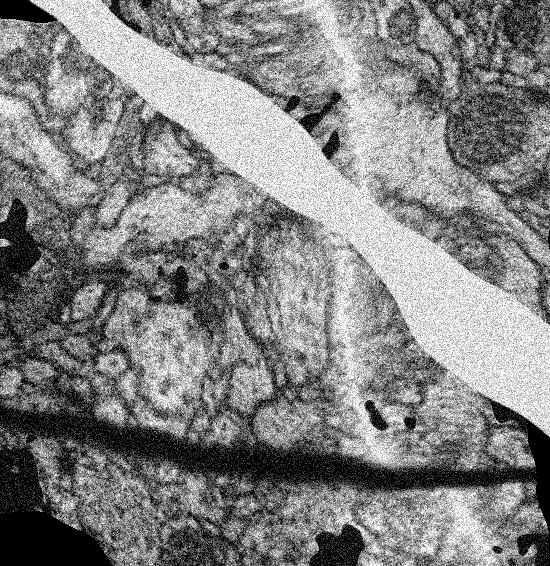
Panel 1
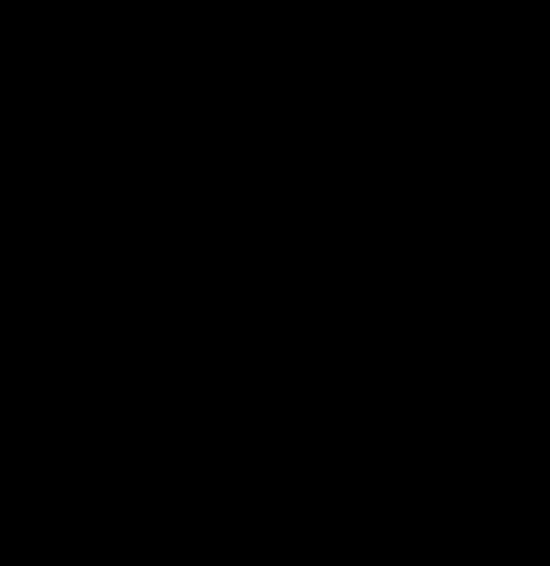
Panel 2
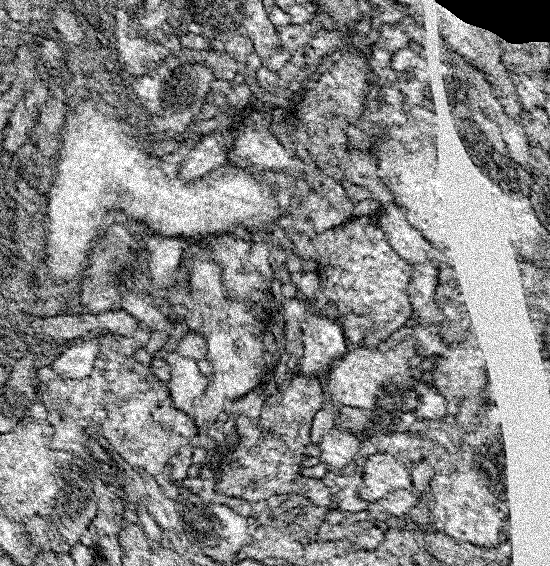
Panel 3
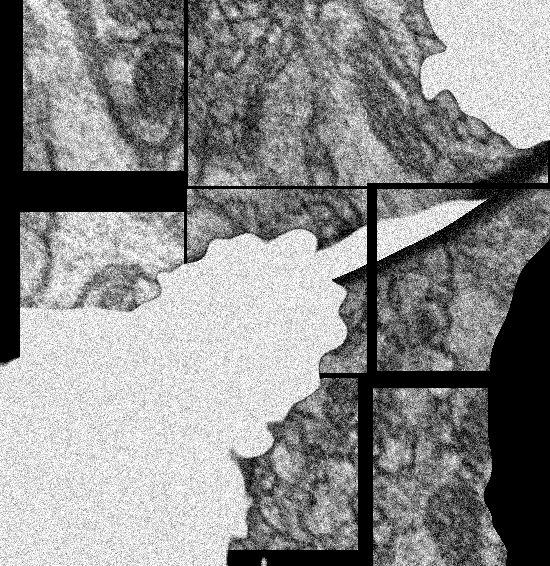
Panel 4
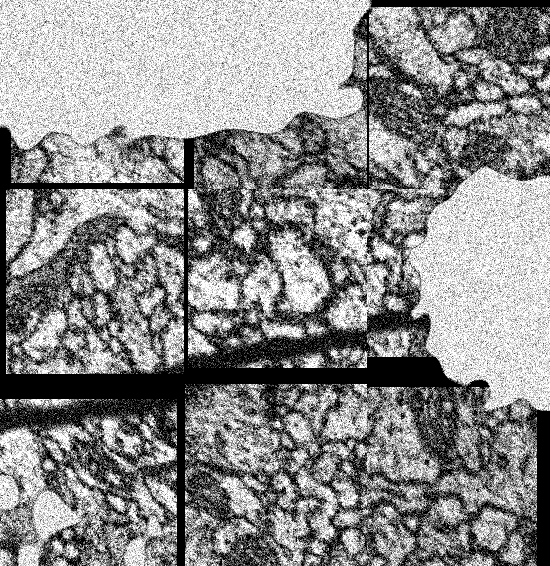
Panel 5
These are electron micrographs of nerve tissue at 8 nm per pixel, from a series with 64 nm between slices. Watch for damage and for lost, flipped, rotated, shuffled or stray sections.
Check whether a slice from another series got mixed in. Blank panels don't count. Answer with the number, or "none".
none

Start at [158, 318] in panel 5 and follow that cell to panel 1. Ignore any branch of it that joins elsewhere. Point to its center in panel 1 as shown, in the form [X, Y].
[114, 364]

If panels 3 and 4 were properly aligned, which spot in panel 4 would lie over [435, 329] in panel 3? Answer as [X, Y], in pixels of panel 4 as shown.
[391, 330]

